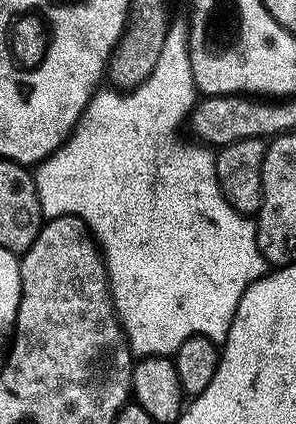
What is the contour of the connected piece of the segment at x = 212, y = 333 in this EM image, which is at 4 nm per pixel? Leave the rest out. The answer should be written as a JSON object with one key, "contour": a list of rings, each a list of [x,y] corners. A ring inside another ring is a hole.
{"contour":[[[174,17],[169,24],[167,44],[163,44],[163,52],[159,56],[159,64],[155,64],[155,72],[139,88],[128,92],[116,92],[111,88],[102,89],[89,101],[81,123],[73,131],[69,141],[59,147],[46,162],[36,167],[37,191],[41,201],[41,210],[46,219],[72,216],[81,218],[89,226],[89,233],[96,238],[105,256],[105,266],[109,270],[109,287],[113,290],[113,303],[117,306],[117,317],[125,327],[125,337],[129,340],[129,349],[141,358],[167,358],[176,355],[187,340],[195,337],[209,338],[211,341],[224,343],[231,324],[237,315],[239,304],[247,292],[267,273],[265,257],[259,252],[257,243],[257,227],[252,217],[240,214],[230,202],[225,201],[225,194],[217,179],[217,154],[204,144],[188,146],[177,139],[181,125],[190,121],[191,115],[199,101],[199,91],[193,83],[192,60],[190,58],[190,23],[184,18]]]}

